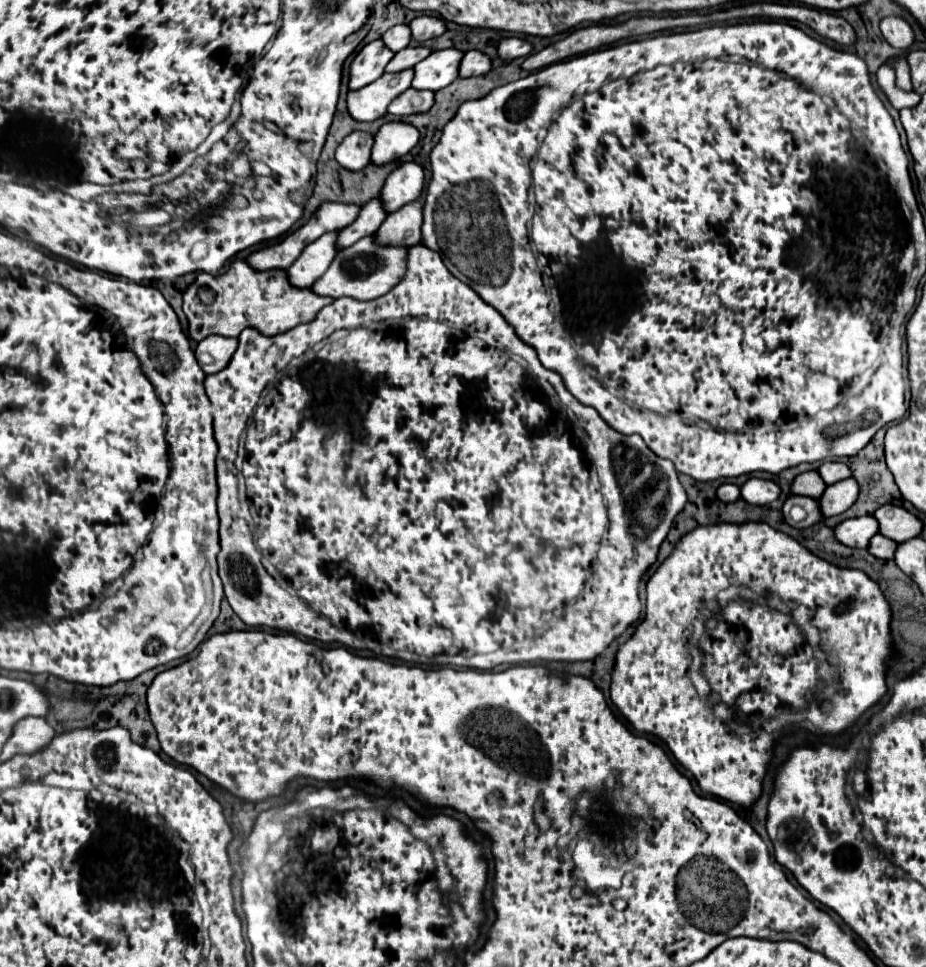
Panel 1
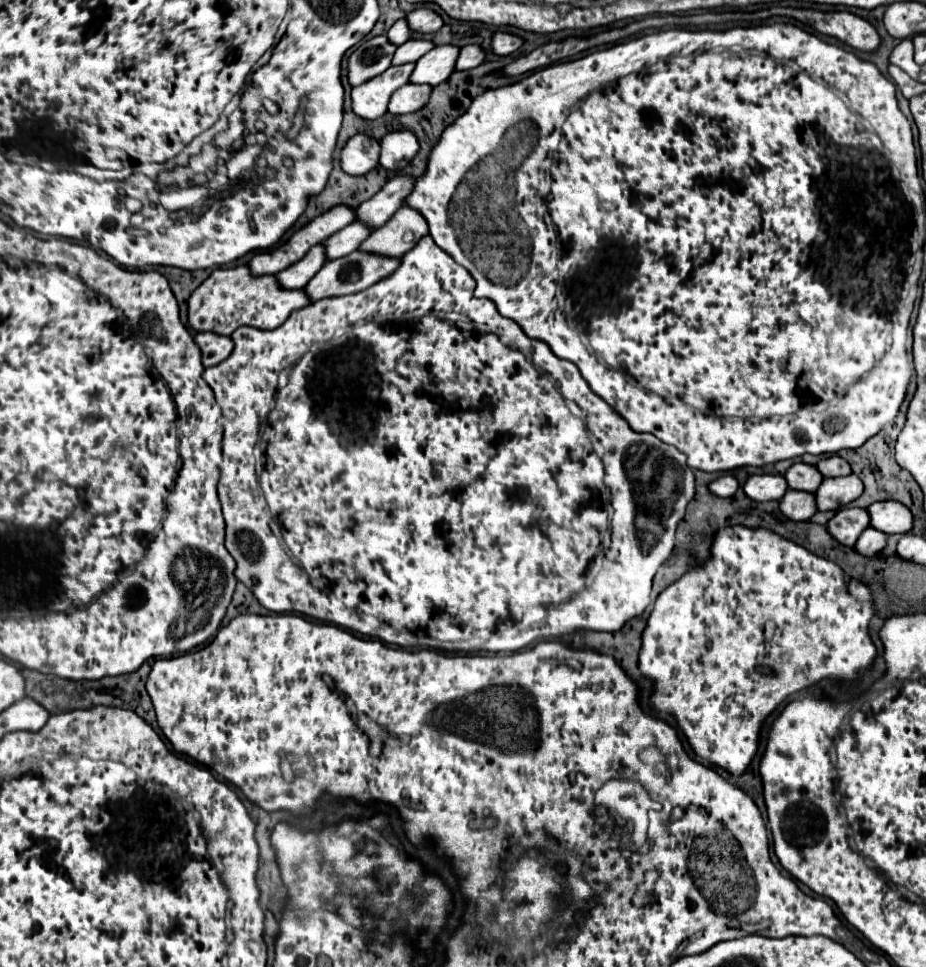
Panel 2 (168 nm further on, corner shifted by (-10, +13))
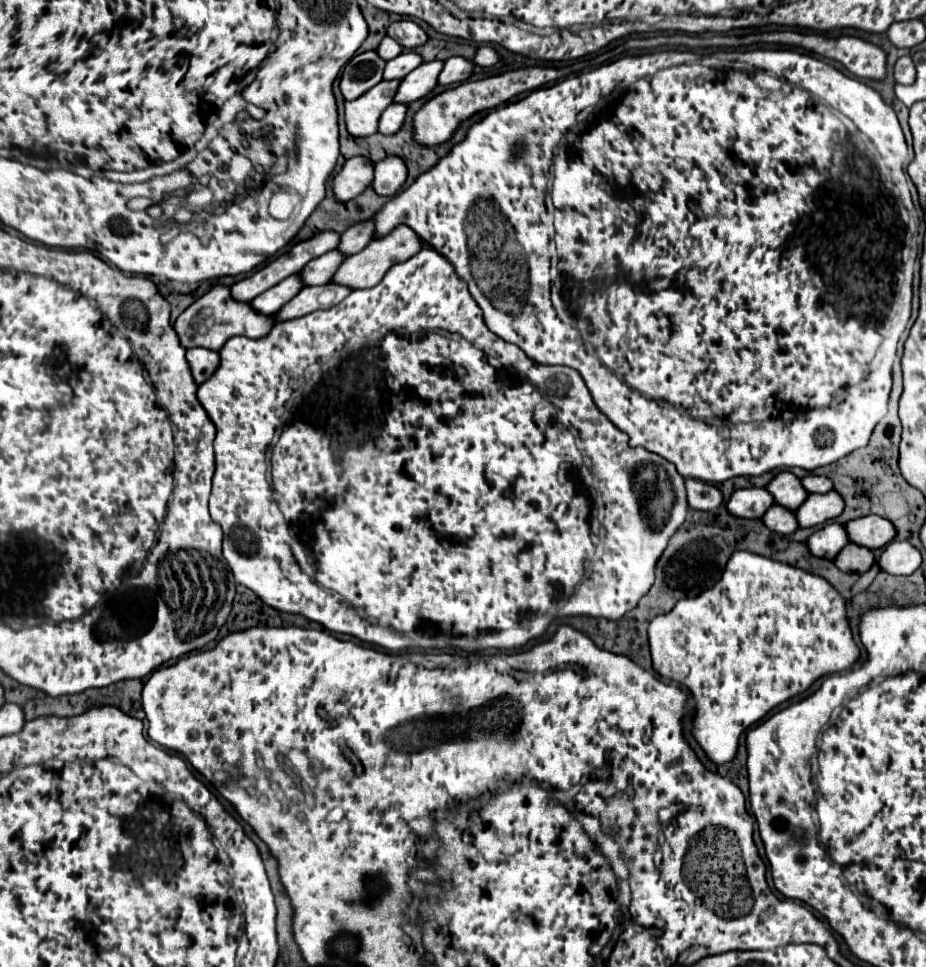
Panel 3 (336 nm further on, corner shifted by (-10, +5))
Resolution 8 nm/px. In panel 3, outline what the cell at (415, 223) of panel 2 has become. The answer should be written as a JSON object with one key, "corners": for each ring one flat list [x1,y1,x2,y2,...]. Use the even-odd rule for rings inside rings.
{"corners":[[398,225,392,229,392,233,388,233,386,237,380,239,372,239,370,245,366,249,362,249,356,255,350,255,344,259,344,263,340,265,340,269,336,271,336,275,332,277,332,281,340,283,340,285,348,285,352,289,366,289,366,287,374,287,382,281,382,277,386,275,386,271,402,261,408,261,410,257,414,257,418,251,422,249,422,239,418,237,418,233,414,233,414,229,410,229,408,225]]}

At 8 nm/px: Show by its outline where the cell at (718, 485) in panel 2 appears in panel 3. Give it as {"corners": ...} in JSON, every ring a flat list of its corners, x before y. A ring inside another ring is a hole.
{"corners":[[686,479,686,491,688,491,688,505,692,509,714,511,724,501,724,495,718,487,710,485,710,483,696,481,696,479]]}

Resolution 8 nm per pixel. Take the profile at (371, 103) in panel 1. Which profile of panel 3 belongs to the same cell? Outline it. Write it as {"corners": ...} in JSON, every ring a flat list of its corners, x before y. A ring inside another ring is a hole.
{"corners":[[380,81,374,89,366,91,354,101,346,101,346,127,354,137,368,137,378,131,378,119,382,111,394,101,394,93,400,81]]}

